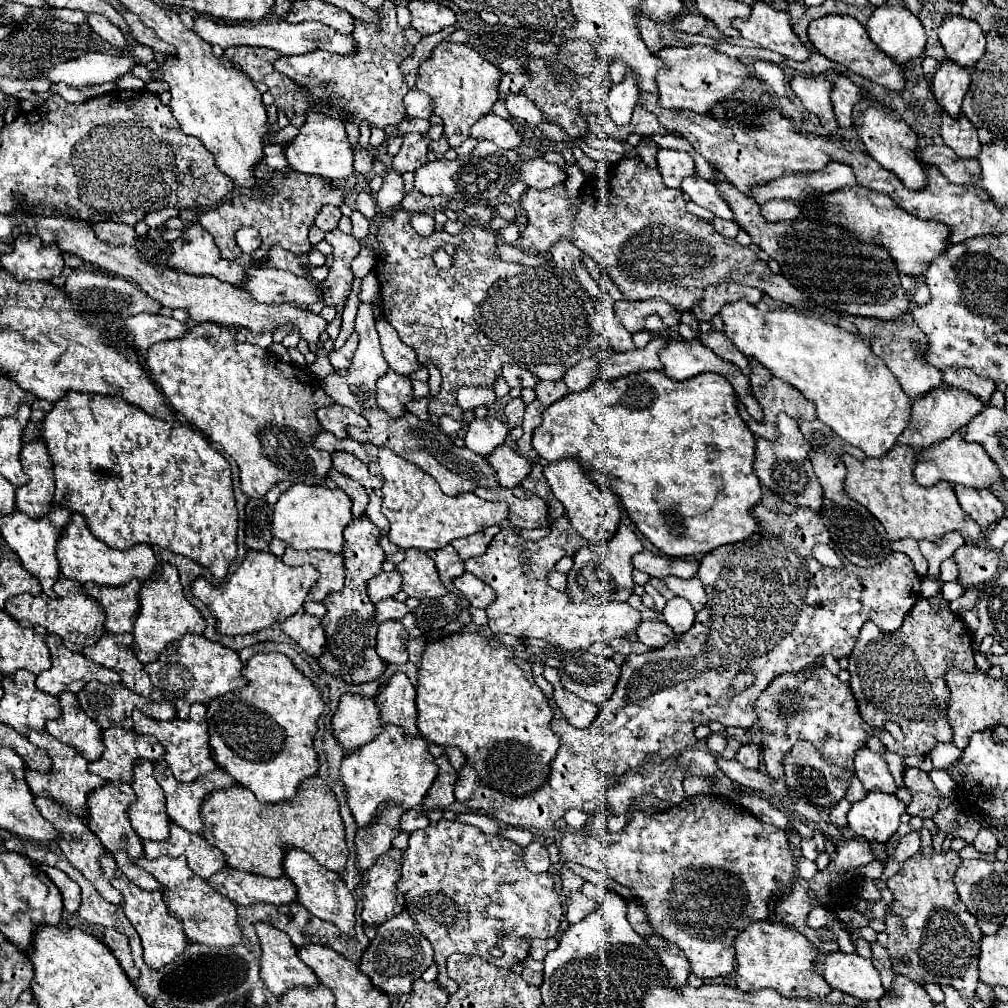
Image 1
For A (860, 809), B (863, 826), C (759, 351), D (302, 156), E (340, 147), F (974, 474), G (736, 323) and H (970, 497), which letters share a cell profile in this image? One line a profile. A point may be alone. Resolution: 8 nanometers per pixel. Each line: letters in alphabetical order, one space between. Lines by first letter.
A B
C G
D E
F
H

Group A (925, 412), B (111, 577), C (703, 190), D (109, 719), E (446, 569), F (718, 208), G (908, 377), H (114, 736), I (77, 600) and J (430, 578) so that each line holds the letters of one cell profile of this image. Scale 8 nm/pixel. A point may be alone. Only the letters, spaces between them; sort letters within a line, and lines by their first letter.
A
B
C F
D
E
G
H
I
J

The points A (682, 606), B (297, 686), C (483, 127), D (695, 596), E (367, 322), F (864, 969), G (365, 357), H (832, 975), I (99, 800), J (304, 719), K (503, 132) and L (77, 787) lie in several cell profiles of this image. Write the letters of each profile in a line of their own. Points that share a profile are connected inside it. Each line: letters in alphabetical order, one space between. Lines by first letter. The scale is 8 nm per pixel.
A
B J
C K
D
E G
F H
I
L

